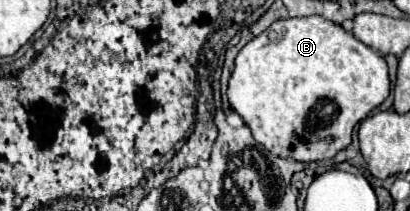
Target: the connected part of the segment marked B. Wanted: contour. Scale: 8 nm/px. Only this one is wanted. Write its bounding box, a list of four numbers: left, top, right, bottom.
[227,16,391,162]

